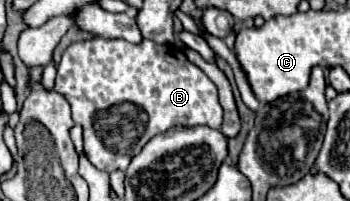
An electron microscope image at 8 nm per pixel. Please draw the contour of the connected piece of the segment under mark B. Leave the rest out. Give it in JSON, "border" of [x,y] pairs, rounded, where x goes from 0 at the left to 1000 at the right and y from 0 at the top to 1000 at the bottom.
{"border":[[[263,189],[200,219],[166,318],[154,448],[194,498],[206,597],[240,647],[240,766],[274,836],[309,866],[326,846],[360,846],[371,796],[411,736],[423,697],[491,627],[583,617],[623,647],[634,617],[634,527],[623,517],[623,458],[606,398],[566,328],[554,328],[514,239],[446,219],[434,199],[371,219],[337,189]]]}

